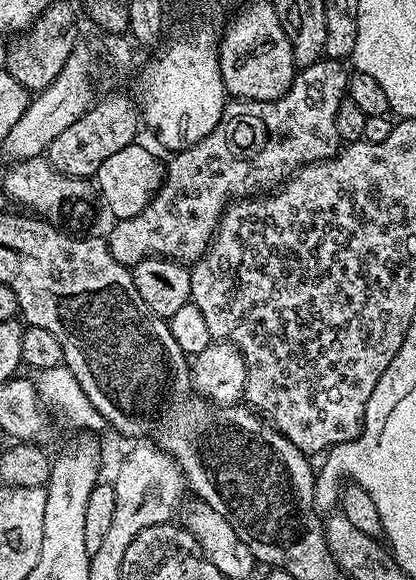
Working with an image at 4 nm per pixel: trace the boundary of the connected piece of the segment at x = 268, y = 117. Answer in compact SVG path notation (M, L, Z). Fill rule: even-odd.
M321 59L315 61L310 67L300 69L296 74L296 78L292 81L292 86L286 91L286 95L282 95L276 101L229 100L224 106L224 114L218 123L218 127L214 127L214 131L210 131L210 135L206 135L194 147L179 150L173 156L176 158L172 162L170 160L167 162L164 183L154 195L154 199L142 211L138 211L138 215L134 215L130 219L116 221L113 224L112 234L107 234L106 240L108 249L114 255L114 259L118 259L118 263L129 267L144 261L147 257L169 257L172 261L195 263L207 251L209 243L212 242L212 236L216 234L216 229L220 225L220 217L233 199L244 199L249 195L267 194L269 191L283 186L285 180L298 172L303 165L313 165L315 161L324 161L328 157L335 155L341 148L342 142L338 135L338 127L334 127L334 115L338 115L338 107L346 100L348 91L349 70L347 68L344 69L344 67L346 67L344 61Z

